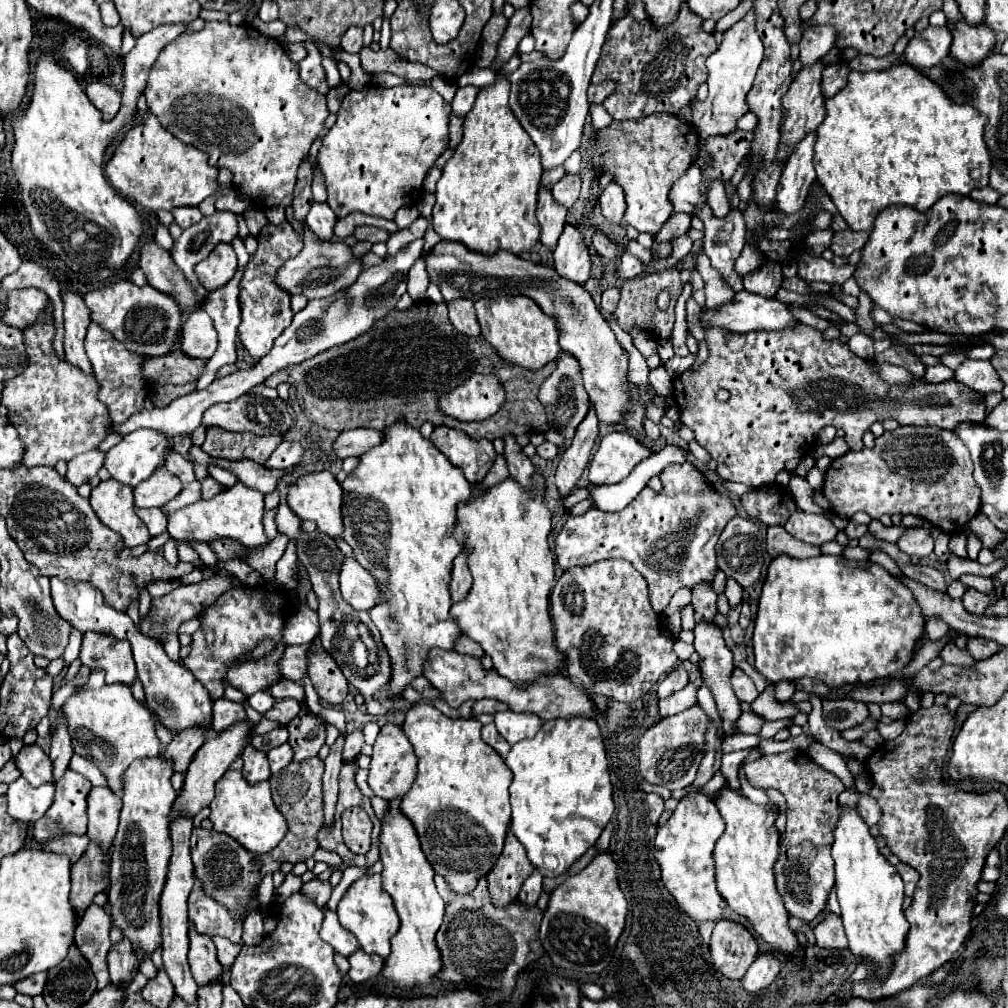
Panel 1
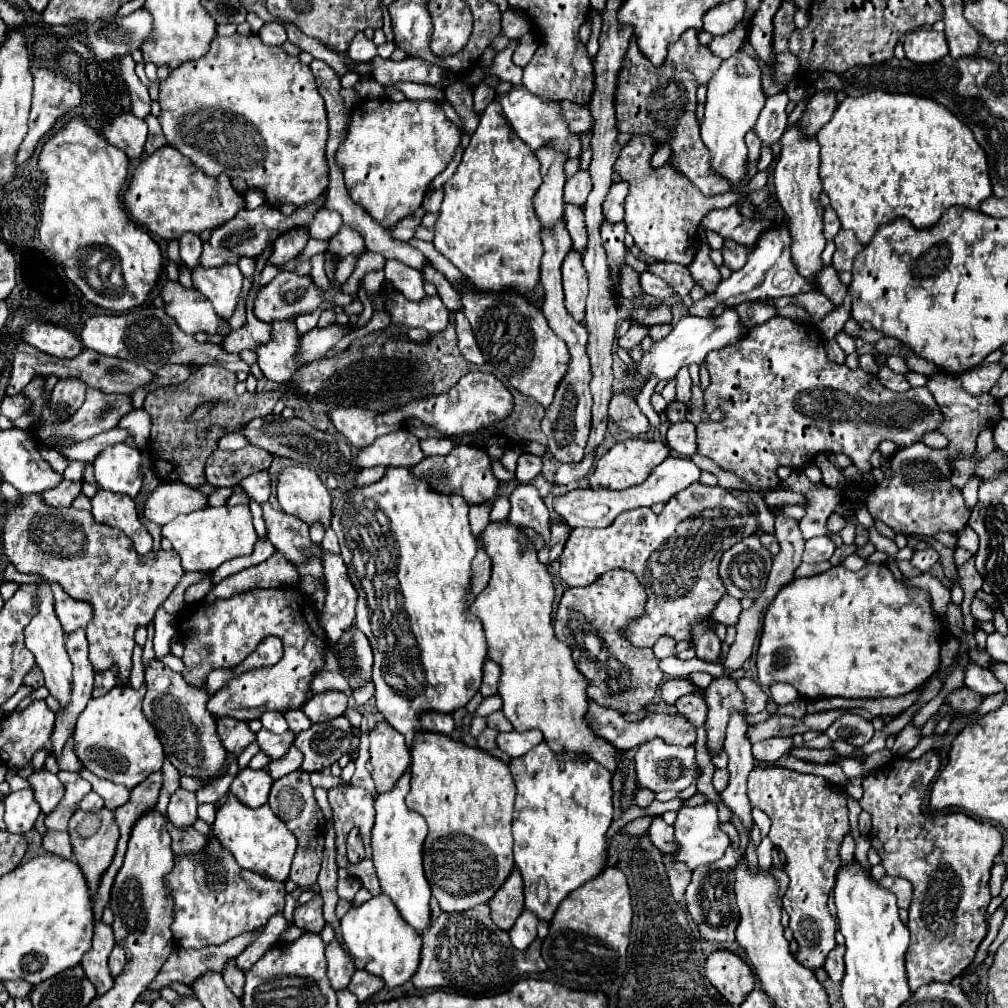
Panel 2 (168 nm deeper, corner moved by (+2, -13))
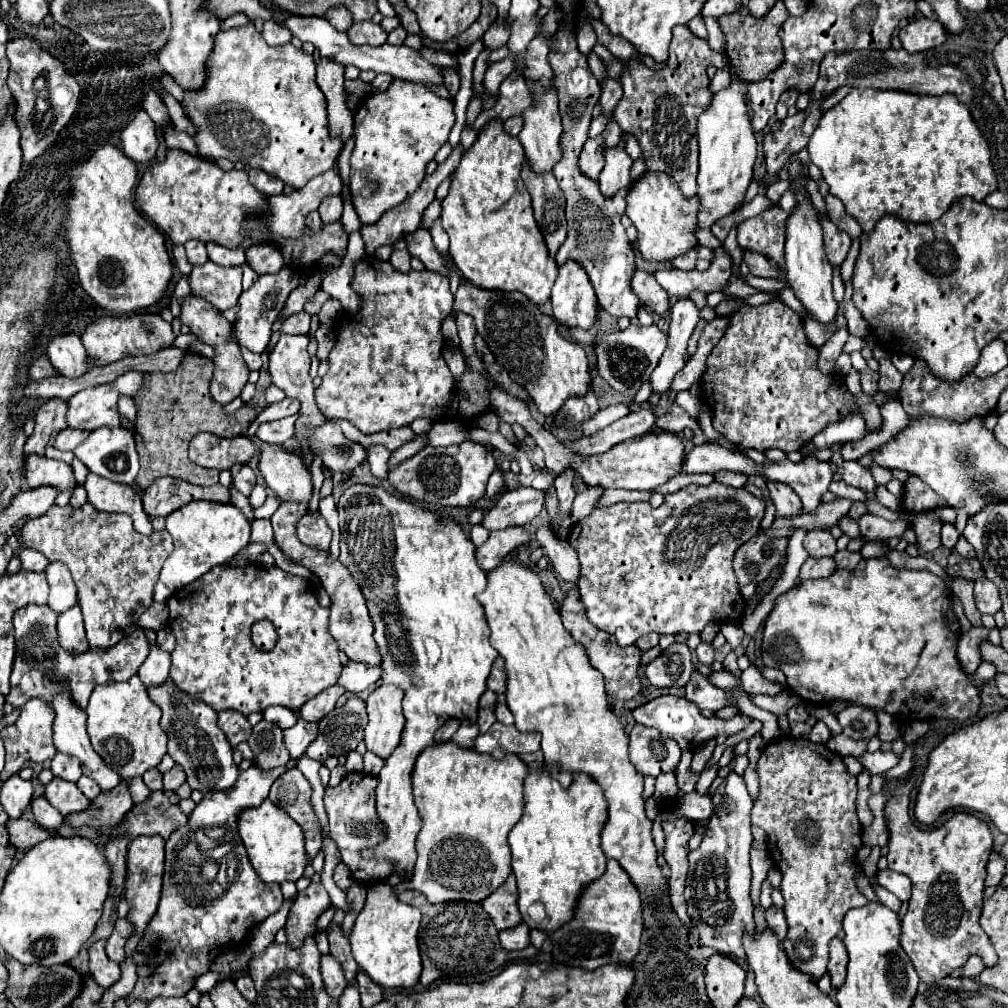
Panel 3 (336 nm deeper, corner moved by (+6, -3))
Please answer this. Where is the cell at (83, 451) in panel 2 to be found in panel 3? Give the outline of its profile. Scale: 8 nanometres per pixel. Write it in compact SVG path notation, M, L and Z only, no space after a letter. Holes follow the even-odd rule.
M65 428L57 434L53 446L57 450L75 450L77 444L81 444L81 440L85 440L89 432L81 432L81 430L71 430L71 428Z

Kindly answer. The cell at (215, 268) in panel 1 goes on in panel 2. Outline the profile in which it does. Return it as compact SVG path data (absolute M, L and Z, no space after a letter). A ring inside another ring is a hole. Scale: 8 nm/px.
M217 266L217 268L197 268L193 270L193 288L199 290L205 298L211 300L215 312L223 318L229 318L237 306L237 296L241 290L243 274L233 266Z

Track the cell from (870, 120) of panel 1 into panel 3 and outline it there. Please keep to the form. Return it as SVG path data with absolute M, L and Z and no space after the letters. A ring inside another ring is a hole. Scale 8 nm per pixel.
M871 88L851 90L837 106L821 116L807 150L811 162L819 166L823 180L829 184L829 192L857 218L863 232L871 232L875 222L887 214L917 224L933 222L941 218L955 200L971 196L983 202L997 190L989 144L977 124L973 124L969 108L953 94L929 96L915 92L877 92Z

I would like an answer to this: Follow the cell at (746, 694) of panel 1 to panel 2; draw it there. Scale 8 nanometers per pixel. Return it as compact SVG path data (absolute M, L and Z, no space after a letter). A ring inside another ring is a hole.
M739 678L739 690L745 698L745 714L757 714L767 706L767 694L751 678Z

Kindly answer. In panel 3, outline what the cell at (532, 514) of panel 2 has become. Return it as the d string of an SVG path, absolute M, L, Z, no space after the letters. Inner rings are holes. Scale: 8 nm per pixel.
M541 527L537 530L535 538L543 552L547 554L553 570L557 572L559 578L563 578L565 582L573 582L577 584L579 580L579 564L577 564L577 552L569 546L567 540L559 539L549 527Z

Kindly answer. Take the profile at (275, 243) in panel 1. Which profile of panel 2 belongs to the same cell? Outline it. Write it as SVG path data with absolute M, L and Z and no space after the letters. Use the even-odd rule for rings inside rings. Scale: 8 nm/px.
M277 320L273 324L273 338L265 342L265 346L255 346L253 352L257 354L257 364L265 378L285 384L291 380L293 372L299 368L293 362L293 354L297 352L297 328L291 320Z

